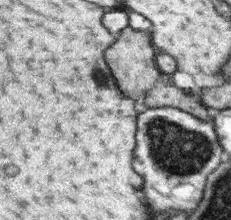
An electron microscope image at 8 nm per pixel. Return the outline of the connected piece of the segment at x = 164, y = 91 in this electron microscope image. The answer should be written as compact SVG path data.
M159 79L154 87L148 89L143 96L143 102L148 108L171 108L182 109L183 112L190 113L191 116L198 117L199 120L212 123L206 115L205 106L192 99L191 94L177 88L167 79Z

